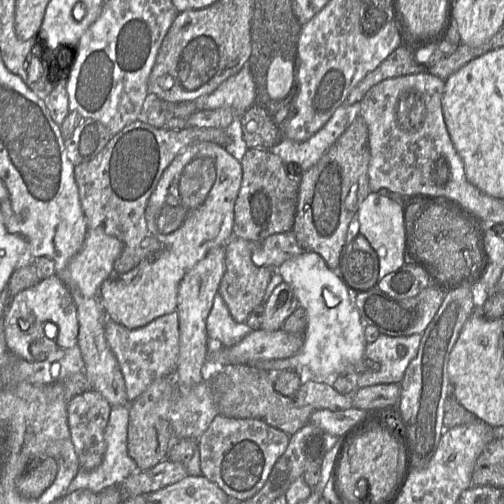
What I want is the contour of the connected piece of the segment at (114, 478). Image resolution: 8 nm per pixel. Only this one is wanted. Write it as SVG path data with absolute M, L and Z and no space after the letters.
M127 405L111 406L109 421L105 429L106 451L102 463L93 470L85 470L80 467L77 475L71 481L67 493L76 490L90 490L100 494L110 486L118 486L129 475L138 471L137 464L129 456L127 450L127 432L130 419L130 408Z

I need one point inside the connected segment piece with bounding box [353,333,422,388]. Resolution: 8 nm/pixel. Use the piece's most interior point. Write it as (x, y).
(393, 354)

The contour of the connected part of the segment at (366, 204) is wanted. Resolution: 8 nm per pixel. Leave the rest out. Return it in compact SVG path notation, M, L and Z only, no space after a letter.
M370 192L359 206L356 215L360 222L359 233L368 239L378 254L378 280L401 268L405 264L404 250L406 248L404 207L378 192Z

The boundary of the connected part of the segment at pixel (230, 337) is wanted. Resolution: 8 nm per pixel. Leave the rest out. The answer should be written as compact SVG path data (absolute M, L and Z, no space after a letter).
M218 292L206 321L207 333L211 343L223 347L234 346L253 331L245 322L236 322Z

